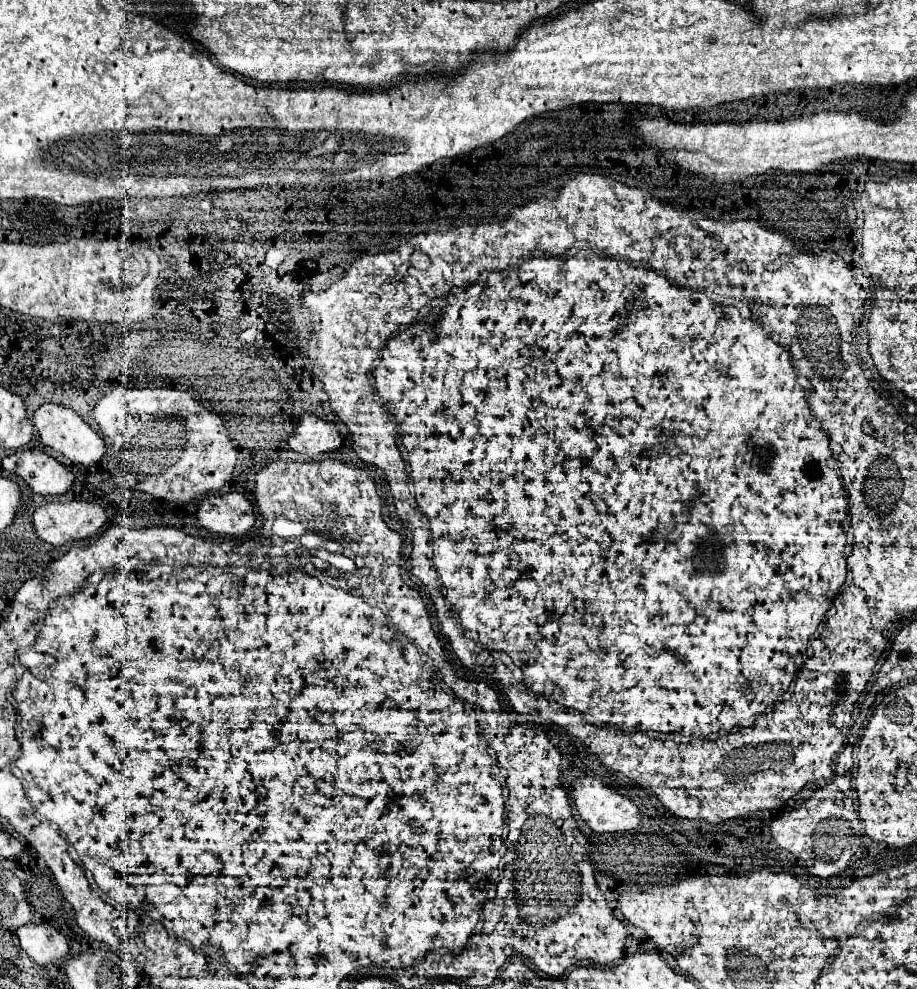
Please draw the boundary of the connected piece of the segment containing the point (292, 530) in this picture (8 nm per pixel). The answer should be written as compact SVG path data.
M281 518L277 526L273 526L273 536L299 536L303 526L299 522L289 522L289 518Z

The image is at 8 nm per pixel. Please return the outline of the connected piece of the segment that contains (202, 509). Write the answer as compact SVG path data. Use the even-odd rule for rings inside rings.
M237 492L225 496L207 496L201 500L197 518L213 534L245 536L257 520L253 504Z

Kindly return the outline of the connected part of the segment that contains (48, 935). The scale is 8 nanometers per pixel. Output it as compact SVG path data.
M21 926L17 928L19 944L29 954L33 962L39 966L65 966L65 960L69 956L69 944L67 938L57 932L55 928L47 926Z

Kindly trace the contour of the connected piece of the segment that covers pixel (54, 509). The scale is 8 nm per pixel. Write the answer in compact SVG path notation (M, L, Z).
M85 500L49 502L35 510L33 524L37 536L45 530L45 542L61 546L73 540L85 540L107 524L107 514L101 506Z

